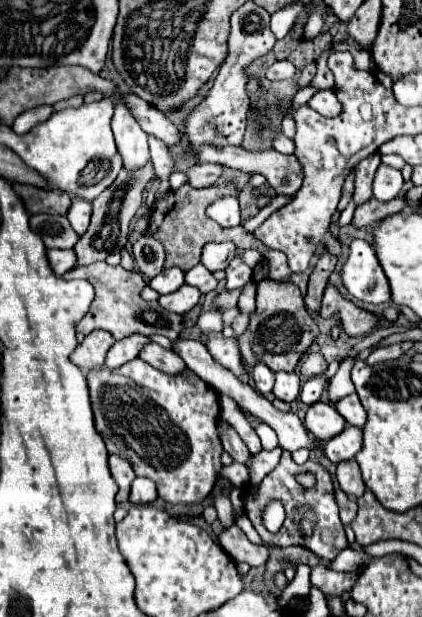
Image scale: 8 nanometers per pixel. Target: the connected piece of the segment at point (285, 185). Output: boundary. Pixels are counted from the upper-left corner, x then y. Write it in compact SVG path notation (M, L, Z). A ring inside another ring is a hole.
M202 146L198 154L198 160L200 162L210 162L210 164L222 164L222 166L228 166L228 168L234 168L234 170L242 170L242 172L248 172L248 174L256 174L260 172L262 176L266 176L268 184L276 190L276 194L288 194L288 196L294 196L298 192L298 188L302 186L302 168L300 168L300 162L296 156L286 156L286 154L280 154L276 150L244 150L242 146L224 146L224 148L216 148L216 146Z

